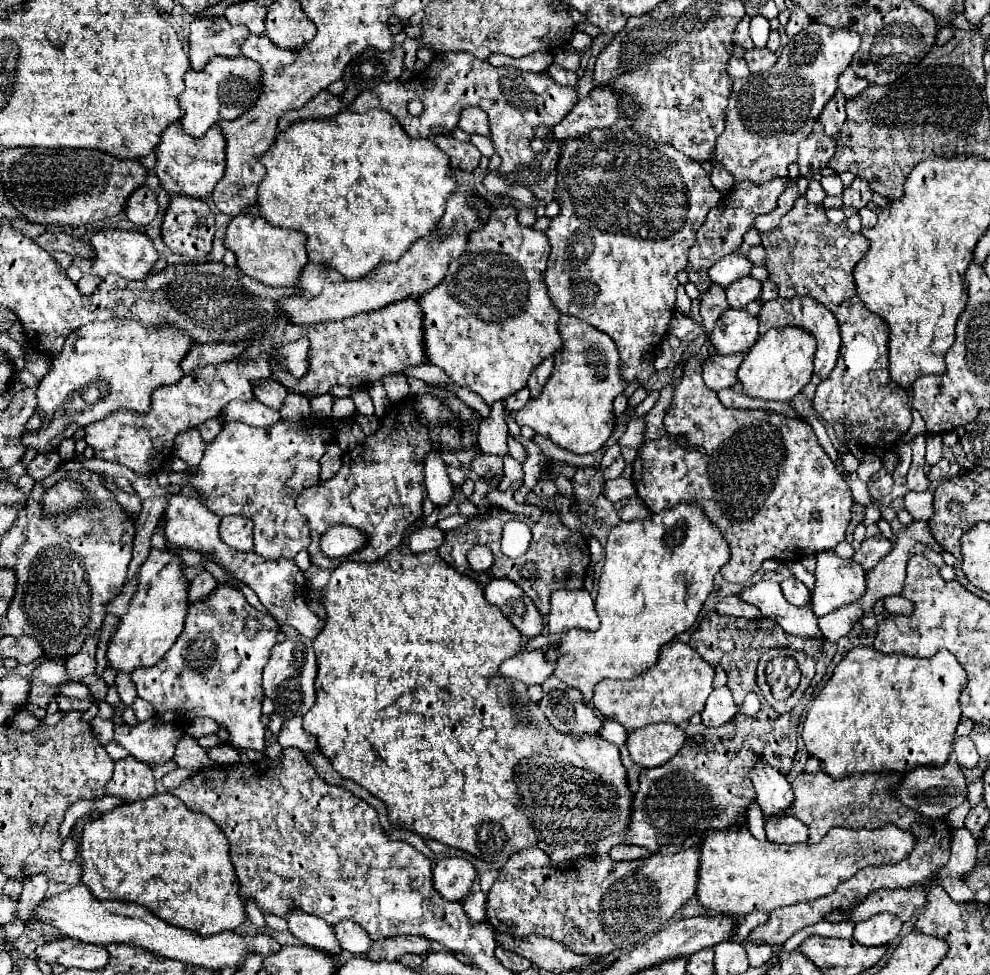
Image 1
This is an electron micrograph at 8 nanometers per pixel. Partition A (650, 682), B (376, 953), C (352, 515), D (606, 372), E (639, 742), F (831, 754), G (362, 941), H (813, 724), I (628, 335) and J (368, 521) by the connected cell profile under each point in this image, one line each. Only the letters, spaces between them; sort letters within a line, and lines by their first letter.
A
B
C J
D
E
F H
G
I

